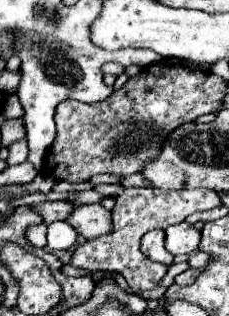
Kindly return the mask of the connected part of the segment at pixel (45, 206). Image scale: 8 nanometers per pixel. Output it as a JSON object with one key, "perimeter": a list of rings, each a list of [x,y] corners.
{"perimeter":[[[43,202],[43,204],[35,204],[35,210],[43,216],[43,224],[49,226],[51,222],[57,220],[67,220],[67,216],[73,212],[73,204],[71,202]]]}

